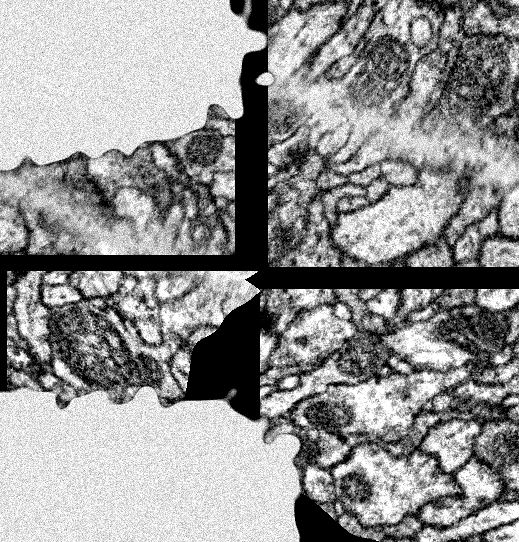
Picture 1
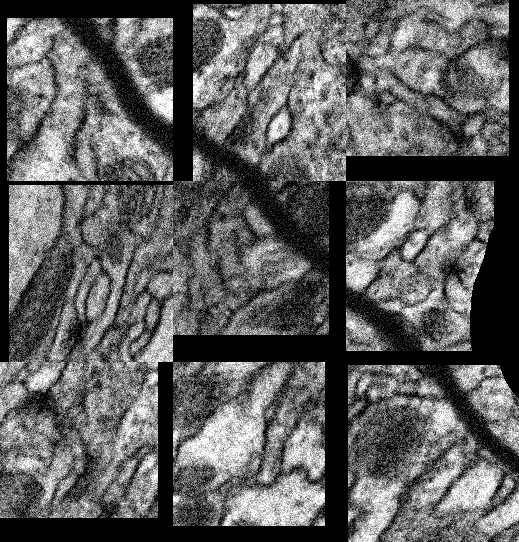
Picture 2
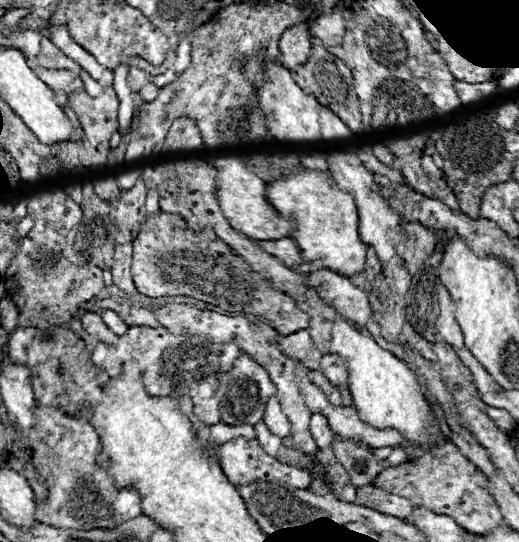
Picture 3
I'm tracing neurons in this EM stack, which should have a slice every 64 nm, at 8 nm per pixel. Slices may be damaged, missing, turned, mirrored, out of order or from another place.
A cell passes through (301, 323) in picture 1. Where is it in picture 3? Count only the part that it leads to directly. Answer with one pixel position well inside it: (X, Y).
(460, 378)

